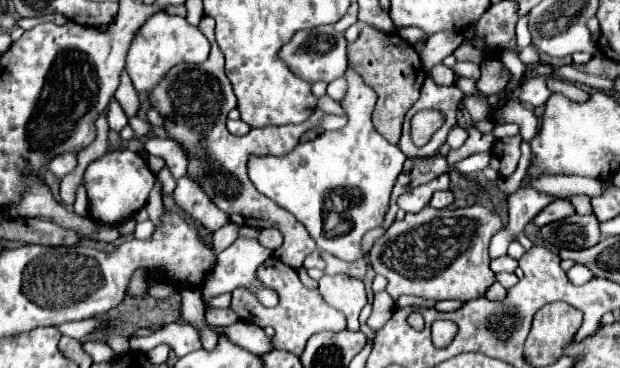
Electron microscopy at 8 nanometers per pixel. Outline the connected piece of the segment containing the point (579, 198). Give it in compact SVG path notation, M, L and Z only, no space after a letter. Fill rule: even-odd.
M571 195L571 197L567 197L567 201L573 205L577 215L591 215L593 213L591 199L587 195Z

